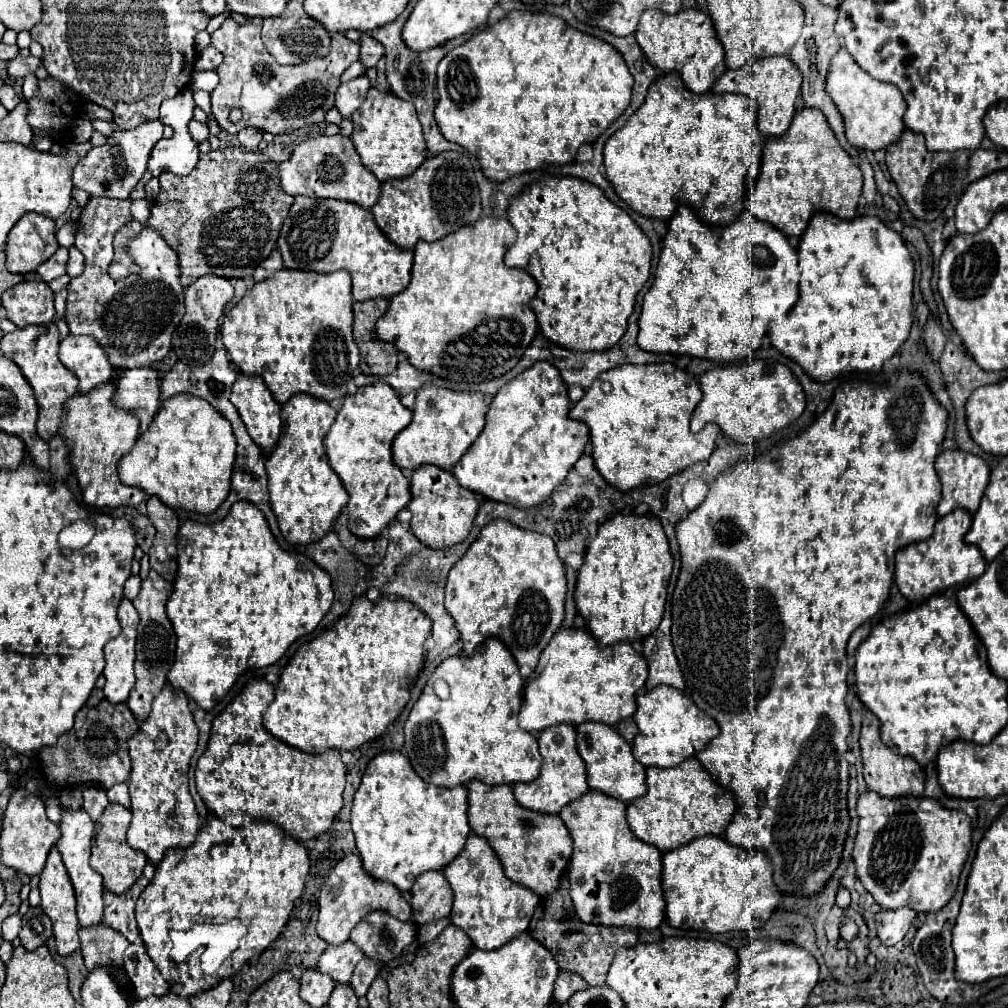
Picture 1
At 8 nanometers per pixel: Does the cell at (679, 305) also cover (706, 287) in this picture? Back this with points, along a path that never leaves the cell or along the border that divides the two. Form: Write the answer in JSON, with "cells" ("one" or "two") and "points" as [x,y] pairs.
{"cells":"one","points":[[690,292]]}

